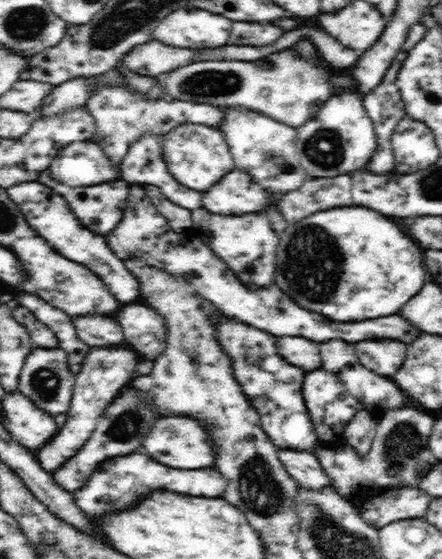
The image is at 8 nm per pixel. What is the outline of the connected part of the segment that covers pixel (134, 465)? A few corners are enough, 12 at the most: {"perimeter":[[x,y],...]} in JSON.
{"perimeter":[[139,451],[104,460],[73,492],[90,518],[152,489],[220,497],[216,469],[172,469]]}

